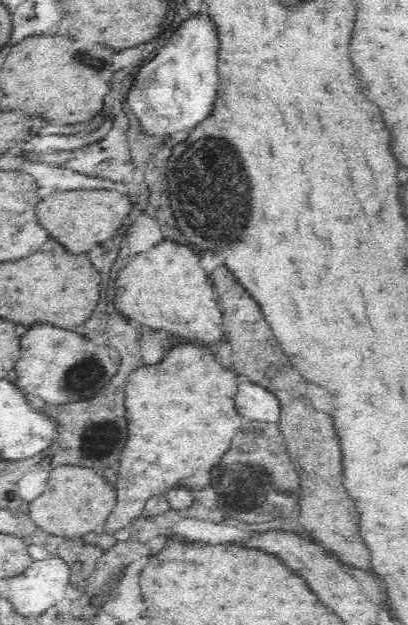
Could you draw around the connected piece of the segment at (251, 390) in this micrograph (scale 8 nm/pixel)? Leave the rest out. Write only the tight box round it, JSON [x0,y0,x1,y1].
[235,381,280,424]

